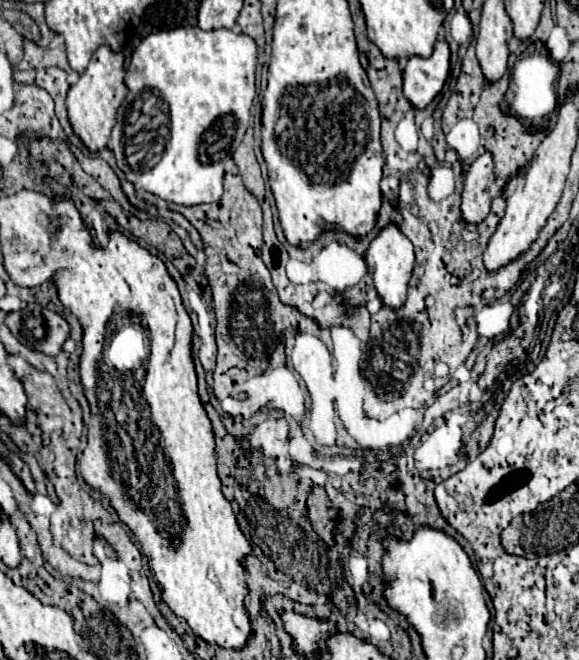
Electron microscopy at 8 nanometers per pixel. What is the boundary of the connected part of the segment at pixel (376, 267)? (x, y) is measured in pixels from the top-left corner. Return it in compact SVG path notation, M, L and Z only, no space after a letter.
M387 223L377 233L377 237L371 241L365 259L367 259L369 271L373 273L373 281L375 281L377 293L383 299L383 303L391 305L395 309L401 307L407 299L407 283L411 279L411 271L413 271L413 265L415 265L413 243L403 235L403 231L395 223Z

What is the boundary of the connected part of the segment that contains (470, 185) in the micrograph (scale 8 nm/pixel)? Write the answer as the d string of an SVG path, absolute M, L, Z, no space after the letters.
M489 151L479 155L467 169L465 187L463 187L463 219L469 223L481 223L491 207L489 185L495 181L493 157Z

